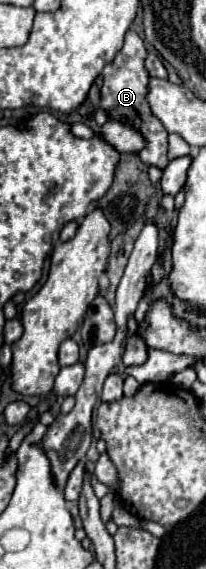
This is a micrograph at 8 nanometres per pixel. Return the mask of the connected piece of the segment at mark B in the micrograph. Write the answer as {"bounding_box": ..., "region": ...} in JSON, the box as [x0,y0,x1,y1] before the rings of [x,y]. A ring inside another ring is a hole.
{"bounding_box":[100,30,168,168],"region":[[[128,30],[122,50],[102,70],[104,84],[102,84],[102,90],[100,90],[100,94],[102,94],[102,104],[100,106],[108,112],[108,116],[118,118],[118,120],[126,120],[126,122],[134,124],[142,132],[142,136],[148,142],[146,148],[142,148],[138,152],[144,164],[154,164],[154,166],[166,168],[166,164],[168,164],[168,156],[166,156],[168,132],[164,130],[162,122],[156,116],[152,116],[150,106],[148,106],[148,82],[150,82],[150,76],[148,76],[148,72],[144,68],[144,58],[146,58],[146,48],[144,48],[142,38],[134,30]]]}

